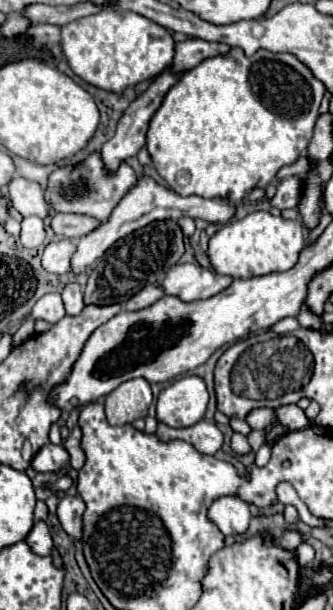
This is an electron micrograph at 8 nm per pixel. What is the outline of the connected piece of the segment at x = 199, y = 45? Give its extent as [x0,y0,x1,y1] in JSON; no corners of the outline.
[172,38,230,72]

